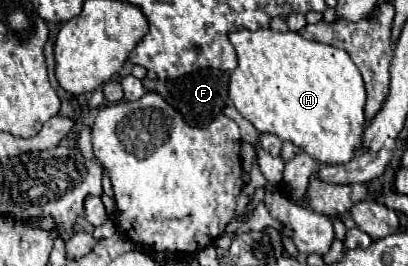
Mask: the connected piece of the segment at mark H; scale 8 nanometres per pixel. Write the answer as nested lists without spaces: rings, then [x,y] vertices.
[[[238,30],[230,34],[230,42],[238,54],[238,68],[230,78],[230,100],[236,110],[252,122],[260,134],[276,134],[282,142],[292,142],[320,164],[346,164],[354,152],[362,148],[362,134],[366,128],[364,80],[346,50],[312,42],[296,32],[276,30]]]

